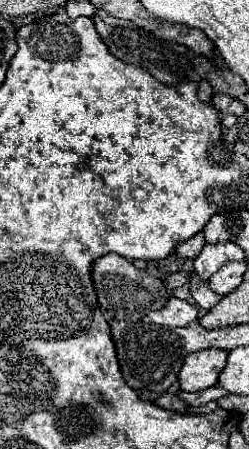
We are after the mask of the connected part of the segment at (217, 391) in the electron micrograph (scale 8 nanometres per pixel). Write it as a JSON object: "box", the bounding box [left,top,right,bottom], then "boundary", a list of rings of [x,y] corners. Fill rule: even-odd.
{"box":[178,386,228,406],"boundary":[[[212,386],[212,388],[200,390],[200,392],[178,392],[178,396],[184,402],[190,402],[190,406],[202,406],[202,404],[208,404],[212,400],[218,400],[218,398],[222,398],[226,394],[228,392],[222,386]]]}

